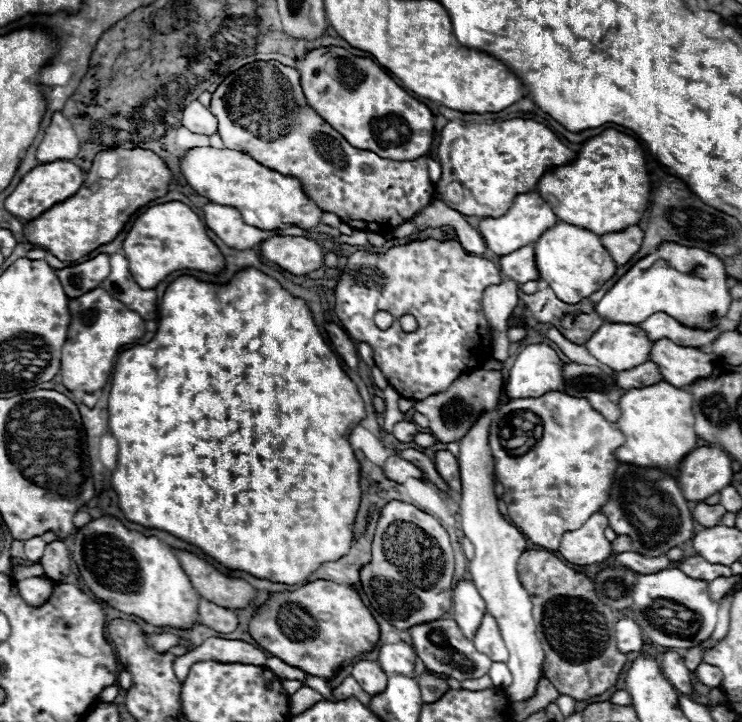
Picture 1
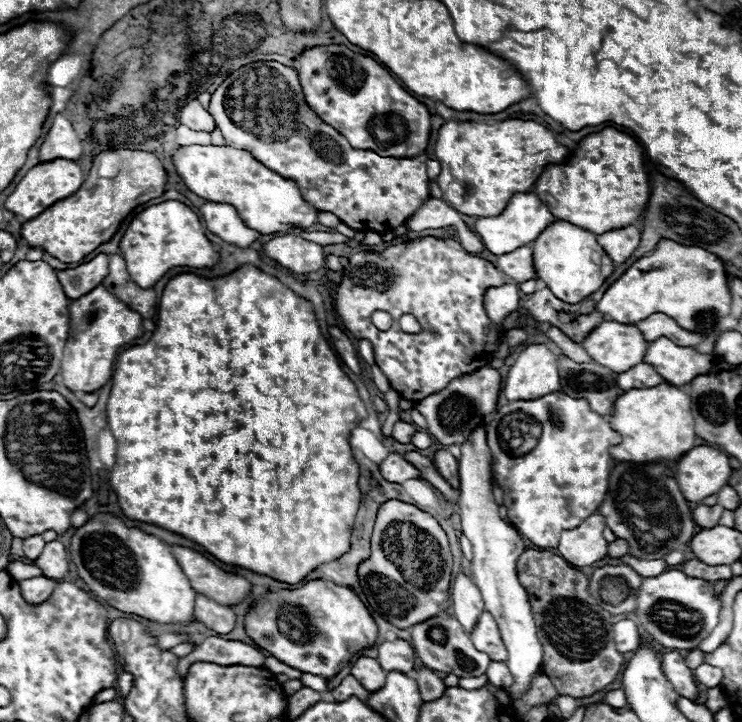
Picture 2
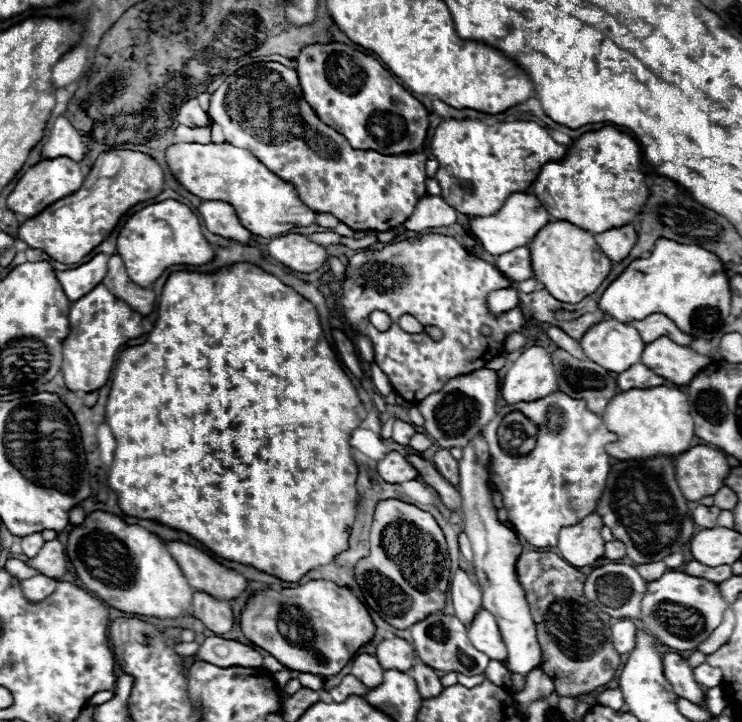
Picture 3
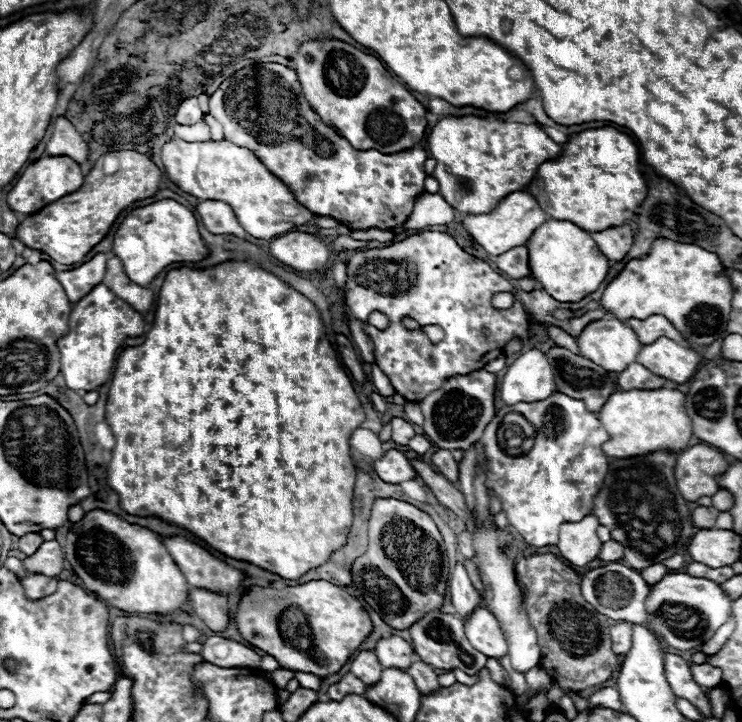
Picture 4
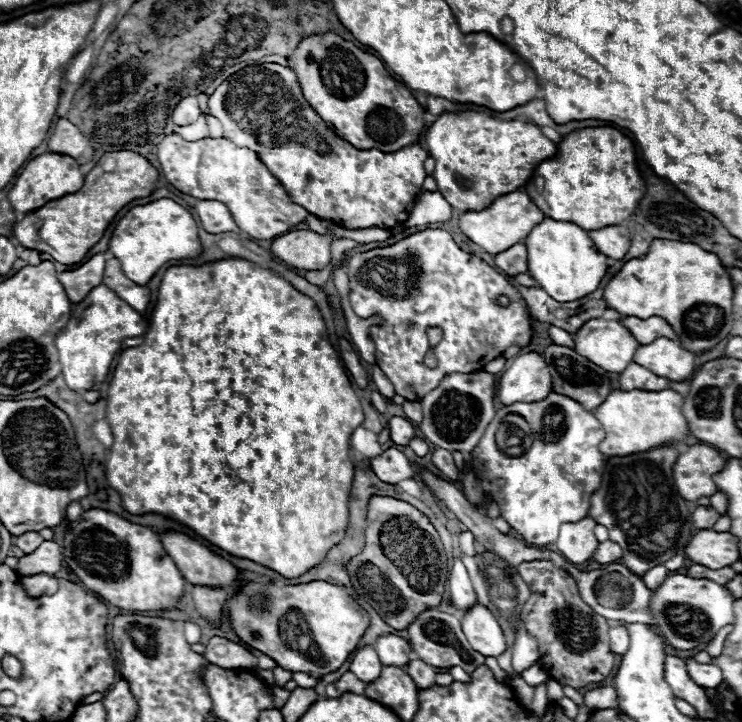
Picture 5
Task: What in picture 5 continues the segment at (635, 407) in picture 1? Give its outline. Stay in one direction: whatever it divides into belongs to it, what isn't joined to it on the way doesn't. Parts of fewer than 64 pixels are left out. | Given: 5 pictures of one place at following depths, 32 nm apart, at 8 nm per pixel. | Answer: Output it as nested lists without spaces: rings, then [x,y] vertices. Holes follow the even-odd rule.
[[[612,390],[606,400],[592,410],[592,414],[600,420],[604,428],[604,440],[600,442],[600,450],[604,456],[626,456],[632,452],[642,452],[654,448],[664,442],[684,442],[688,434],[688,424],[682,414],[684,396],[674,390]]]

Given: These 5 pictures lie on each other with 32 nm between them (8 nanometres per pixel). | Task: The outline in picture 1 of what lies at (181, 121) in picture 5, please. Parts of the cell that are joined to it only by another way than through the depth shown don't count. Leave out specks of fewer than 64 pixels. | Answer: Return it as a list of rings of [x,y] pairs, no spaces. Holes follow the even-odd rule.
[[[198,100],[190,102],[184,110],[182,110],[182,124],[198,134],[214,134],[218,130],[218,122],[212,116],[212,112],[208,108],[204,108]]]

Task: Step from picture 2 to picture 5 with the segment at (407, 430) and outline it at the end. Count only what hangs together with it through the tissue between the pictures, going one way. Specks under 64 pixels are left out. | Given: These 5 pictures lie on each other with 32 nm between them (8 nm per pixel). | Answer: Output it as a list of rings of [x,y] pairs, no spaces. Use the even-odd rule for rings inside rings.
[[[394,416],[388,420],[388,428],[390,428],[390,440],[398,446],[408,446],[408,442],[416,436],[416,430],[408,418]]]

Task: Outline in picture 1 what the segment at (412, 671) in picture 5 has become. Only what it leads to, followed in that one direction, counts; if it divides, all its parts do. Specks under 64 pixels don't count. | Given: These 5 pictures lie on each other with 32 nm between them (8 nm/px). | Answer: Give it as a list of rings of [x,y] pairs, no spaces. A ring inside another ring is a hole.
[[[424,672],[424,674],[416,676],[416,682],[420,684],[420,692],[422,692],[424,702],[436,702],[450,688],[444,678],[434,676],[432,672]]]

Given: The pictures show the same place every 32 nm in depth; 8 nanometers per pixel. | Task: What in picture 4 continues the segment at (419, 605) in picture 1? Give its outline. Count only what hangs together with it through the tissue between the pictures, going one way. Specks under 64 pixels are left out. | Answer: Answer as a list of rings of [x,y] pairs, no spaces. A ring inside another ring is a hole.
[[[376,498],[372,504],[370,520],[368,520],[368,550],[354,560],[350,566],[352,582],[362,594],[362,598],[382,616],[386,624],[396,630],[406,630],[412,626],[424,612],[438,610],[444,602],[450,562],[446,556],[444,540],[432,522],[432,518],[418,510],[416,506],[396,500],[396,498]]]

